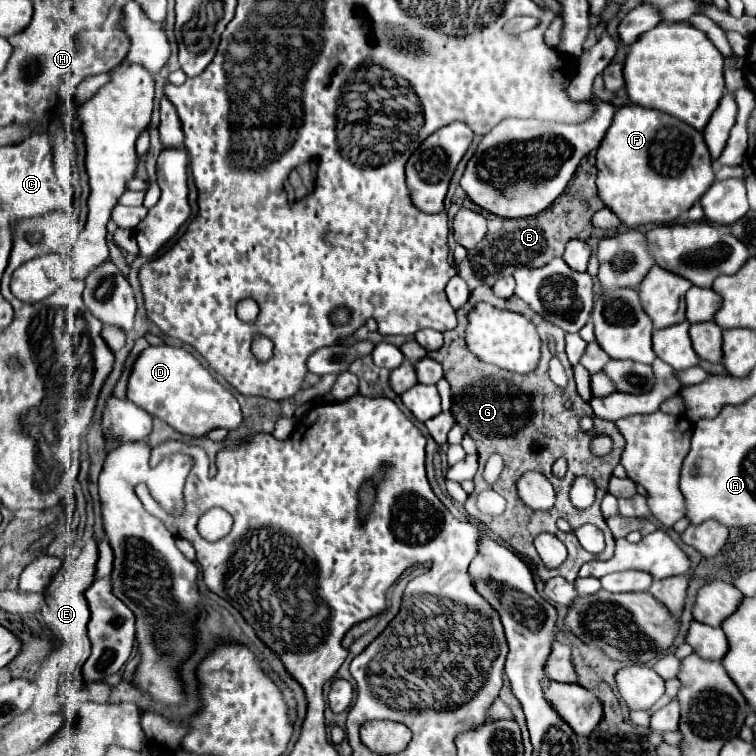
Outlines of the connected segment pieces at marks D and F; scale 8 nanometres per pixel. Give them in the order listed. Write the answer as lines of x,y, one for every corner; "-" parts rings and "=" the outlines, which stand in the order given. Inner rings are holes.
156,345
144,349
132,363
128,377
128,399
152,417
160,417
178,433
204,437
212,429
238,429
242,411
236,397
224,389
186,349
=
640,105
616,109
612,125
596,151
596,169
600,199
628,227
676,221
716,181
702,133
672,115

